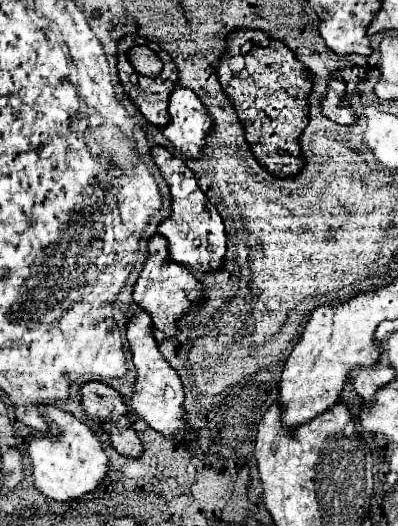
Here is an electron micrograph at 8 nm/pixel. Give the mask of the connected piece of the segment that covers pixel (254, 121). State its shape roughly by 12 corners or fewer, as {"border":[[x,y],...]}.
{"border":[[228,36],[218,78],[256,160],[302,172],[312,76],[278,40]]}

